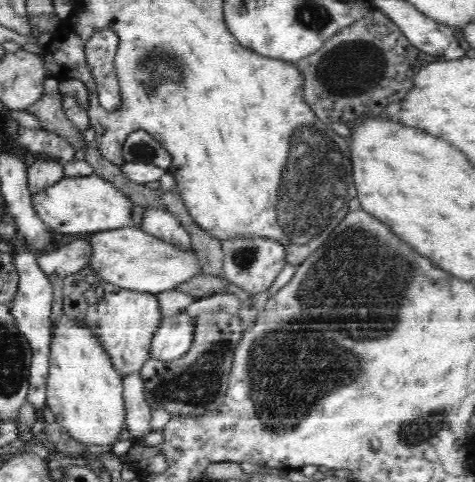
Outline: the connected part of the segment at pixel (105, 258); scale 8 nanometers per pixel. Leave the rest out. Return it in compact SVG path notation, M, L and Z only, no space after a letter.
M132 225L84 237L90 238L94 243L93 257L89 265L93 266L104 280L130 290L159 293L177 288L195 276L204 274L205 266L209 263L207 256L192 244L184 247Z

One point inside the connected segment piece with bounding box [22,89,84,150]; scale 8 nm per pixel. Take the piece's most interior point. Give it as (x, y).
(47, 109)

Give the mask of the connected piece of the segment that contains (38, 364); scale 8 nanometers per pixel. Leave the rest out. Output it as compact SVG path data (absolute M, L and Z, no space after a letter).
M7 245L15 255L15 265L19 272L19 285L10 305L12 317L15 319L18 330L26 337L32 349L32 364L28 379L30 386L27 394L30 403L42 418L47 406L47 382L49 377L50 332L52 321L52 302L54 302L54 285L49 274L39 265L33 253L24 250L24 246L16 248Z

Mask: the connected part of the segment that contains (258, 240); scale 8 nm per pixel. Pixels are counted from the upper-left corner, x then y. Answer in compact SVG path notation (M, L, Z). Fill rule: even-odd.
M241 235L221 242L221 272L250 295L267 290L287 263L288 247L268 237Z

